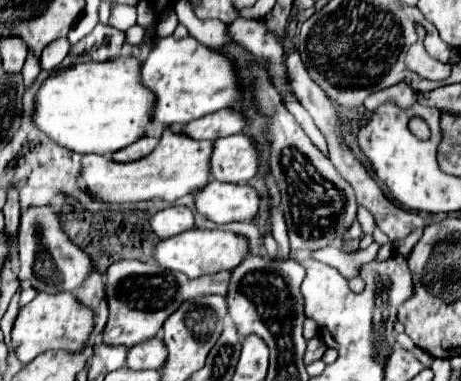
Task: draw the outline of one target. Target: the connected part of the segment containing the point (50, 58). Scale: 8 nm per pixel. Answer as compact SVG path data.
M56 38L54 42L50 42L50 46L46 46L46 50L42 52L40 56L40 62L42 62L42 68L52 72L70 52L70 42L68 38Z

